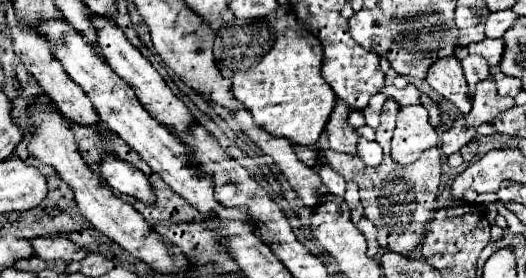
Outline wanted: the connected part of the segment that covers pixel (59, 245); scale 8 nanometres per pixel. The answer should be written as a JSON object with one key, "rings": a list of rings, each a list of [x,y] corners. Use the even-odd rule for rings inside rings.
{"rings":[[[33,238],[31,240],[33,252],[37,258],[41,260],[65,260],[65,262],[73,262],[73,260],[81,260],[87,252],[73,244],[67,238]]]}

